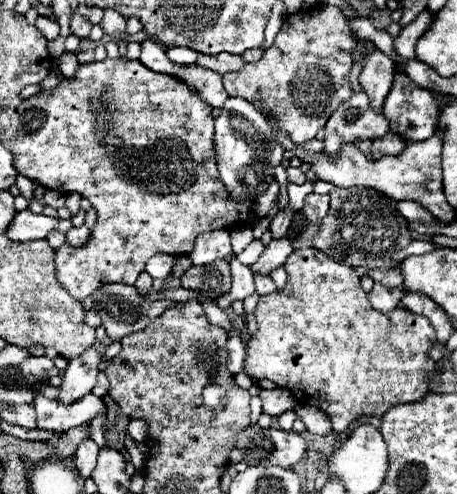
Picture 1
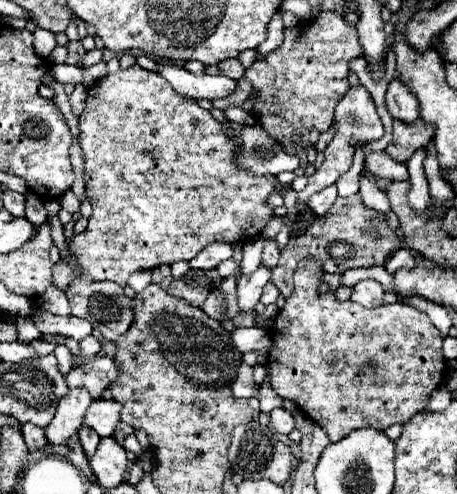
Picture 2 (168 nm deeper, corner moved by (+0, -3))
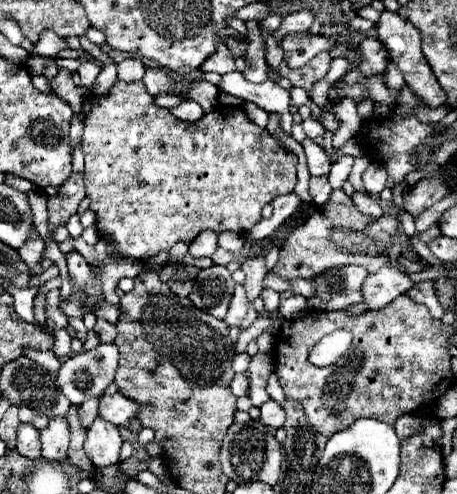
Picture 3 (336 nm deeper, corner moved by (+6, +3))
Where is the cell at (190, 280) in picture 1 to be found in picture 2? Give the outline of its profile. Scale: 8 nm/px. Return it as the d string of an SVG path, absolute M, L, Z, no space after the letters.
M188 270L186 276L172 280L168 286L168 294L176 298L184 298L194 306L202 306L210 290L214 290L222 282L218 270Z

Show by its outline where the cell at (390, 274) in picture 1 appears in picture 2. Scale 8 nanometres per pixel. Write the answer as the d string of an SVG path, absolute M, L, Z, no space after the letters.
M400 248L400 250L394 252L392 258L388 260L386 270L388 270L390 274L394 274L398 268L414 268L414 266L416 266L416 262L414 262L412 252L410 252L408 248Z

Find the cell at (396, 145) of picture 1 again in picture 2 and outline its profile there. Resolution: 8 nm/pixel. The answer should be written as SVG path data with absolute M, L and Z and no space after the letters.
M394 120L394 140L386 146L386 154L392 160L406 162L418 148L424 148L428 140L432 138L434 128L426 122L414 122L414 124L402 124Z

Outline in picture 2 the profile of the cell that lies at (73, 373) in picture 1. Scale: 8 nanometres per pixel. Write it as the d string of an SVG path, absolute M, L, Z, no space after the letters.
M70 388L58 402L58 410L52 422L46 426L46 438L50 444L64 444L74 432L80 430L80 420L90 406L90 392L86 388Z

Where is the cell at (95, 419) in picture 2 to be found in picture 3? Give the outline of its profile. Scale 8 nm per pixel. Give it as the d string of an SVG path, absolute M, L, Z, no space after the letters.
M104 394L100 400L100 416L114 426L128 426L138 416L138 404L122 394Z

